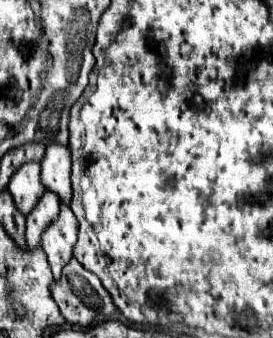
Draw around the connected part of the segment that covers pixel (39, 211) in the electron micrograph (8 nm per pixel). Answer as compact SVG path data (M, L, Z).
M44 190L40 196L40 204L26 216L26 244L28 248L36 248L40 244L40 234L48 228L48 224L58 216L60 202L54 192Z

